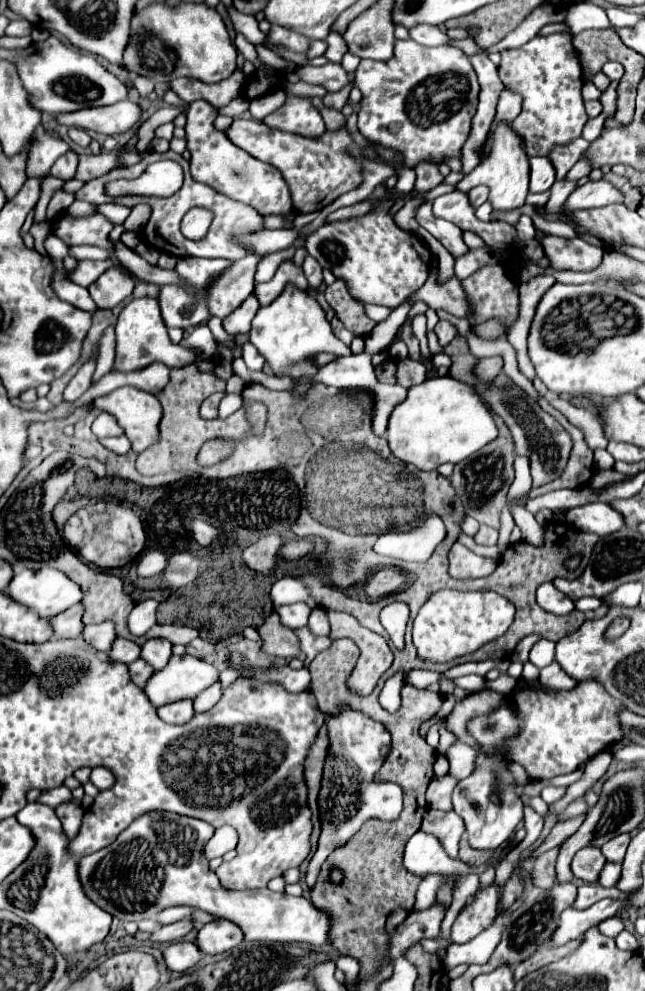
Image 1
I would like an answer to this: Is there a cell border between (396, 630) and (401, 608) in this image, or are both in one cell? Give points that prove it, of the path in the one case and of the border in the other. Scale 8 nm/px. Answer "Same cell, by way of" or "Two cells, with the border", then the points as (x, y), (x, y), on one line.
Same cell, by way of (397, 619)

